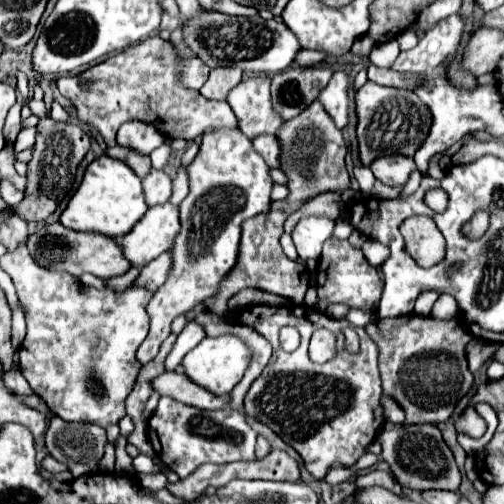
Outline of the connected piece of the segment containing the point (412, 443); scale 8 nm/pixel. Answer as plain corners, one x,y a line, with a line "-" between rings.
384,423
384,427
378,433
378,441
382,443
382,459
390,465
390,471
394,473
394,477
402,487
418,491
428,491
428,489
458,491
460,469
436,425

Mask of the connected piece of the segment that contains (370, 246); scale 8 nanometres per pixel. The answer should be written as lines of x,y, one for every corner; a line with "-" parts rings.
366,241
364,243
364,247
362,247
362,253
368,257
368,263
372,263
374,267
380,267
386,259
388,259
388,255
390,255
390,249
388,247
384,247
382,243
376,243
376,241

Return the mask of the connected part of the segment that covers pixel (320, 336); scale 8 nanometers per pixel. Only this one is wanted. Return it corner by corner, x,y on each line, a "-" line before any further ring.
318,329
310,341
310,359
314,363
326,363
336,357
336,337
328,329

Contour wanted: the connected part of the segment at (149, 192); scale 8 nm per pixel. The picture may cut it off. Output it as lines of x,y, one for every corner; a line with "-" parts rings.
152,169
144,181
144,197
146,197
146,203
148,207
154,207
154,205
160,205
160,203
166,203
172,195
172,179
166,171
158,171
158,169

